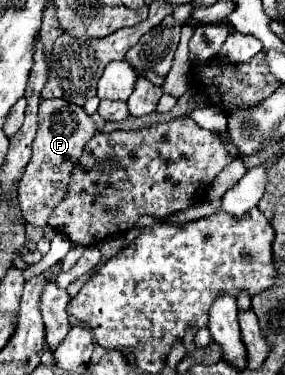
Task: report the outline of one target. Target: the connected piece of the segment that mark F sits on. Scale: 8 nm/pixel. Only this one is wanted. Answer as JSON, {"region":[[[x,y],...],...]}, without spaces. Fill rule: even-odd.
{"region":[[[42,100],[38,112],[38,132],[32,142],[32,158],[26,166],[26,172],[18,184],[18,200],[22,214],[28,224],[44,226],[52,208],[64,198],[66,184],[74,162],[80,158],[86,142],[96,134],[92,118],[84,108],[74,106],[66,100]]]}

